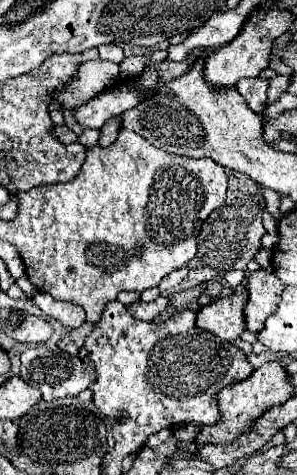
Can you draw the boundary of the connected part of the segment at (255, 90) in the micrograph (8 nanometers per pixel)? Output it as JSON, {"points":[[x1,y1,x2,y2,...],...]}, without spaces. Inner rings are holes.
{"points":[[244,78,236,84,236,90,242,94,242,98,246,98,246,104,258,114,258,112,264,112,268,86,270,86,268,80,262,80,262,78]]}

